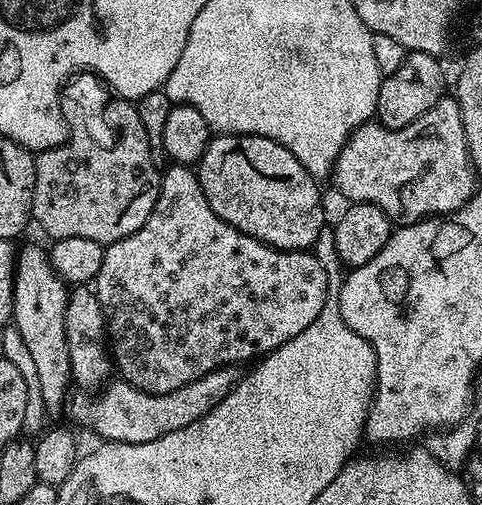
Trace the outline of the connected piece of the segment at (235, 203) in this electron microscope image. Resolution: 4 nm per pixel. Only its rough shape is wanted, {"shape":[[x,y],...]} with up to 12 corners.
{"shape":[[212,136],[209,207],[274,249],[310,250],[320,182],[281,143]]}

